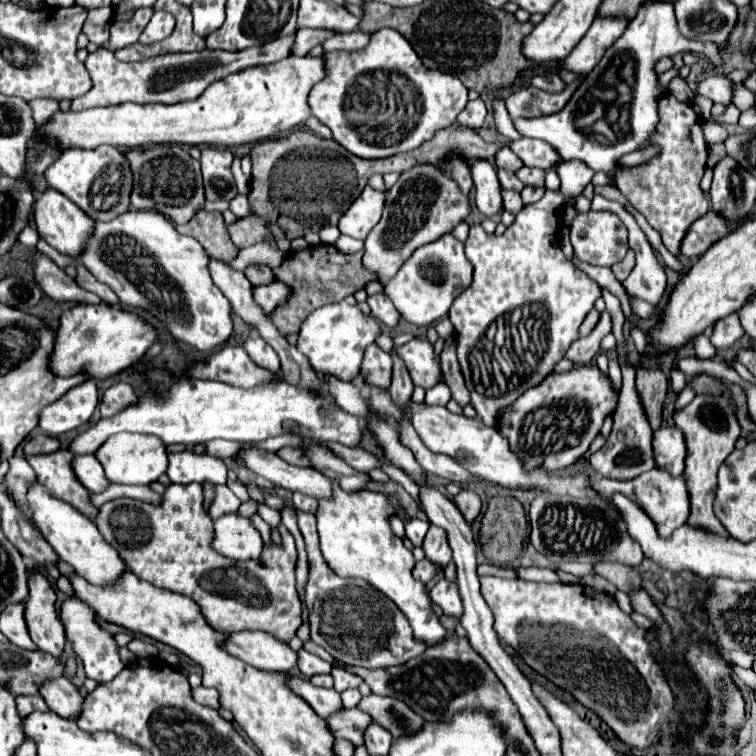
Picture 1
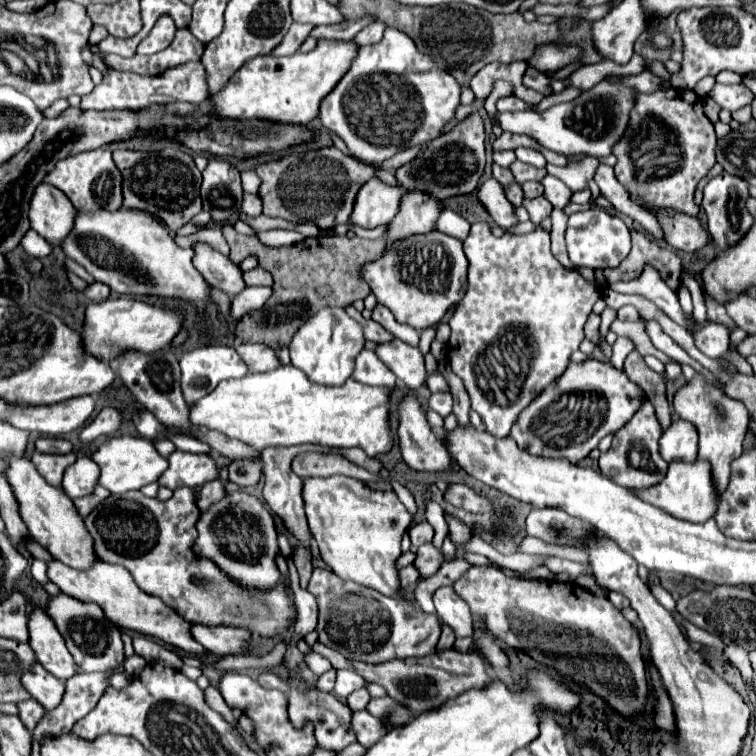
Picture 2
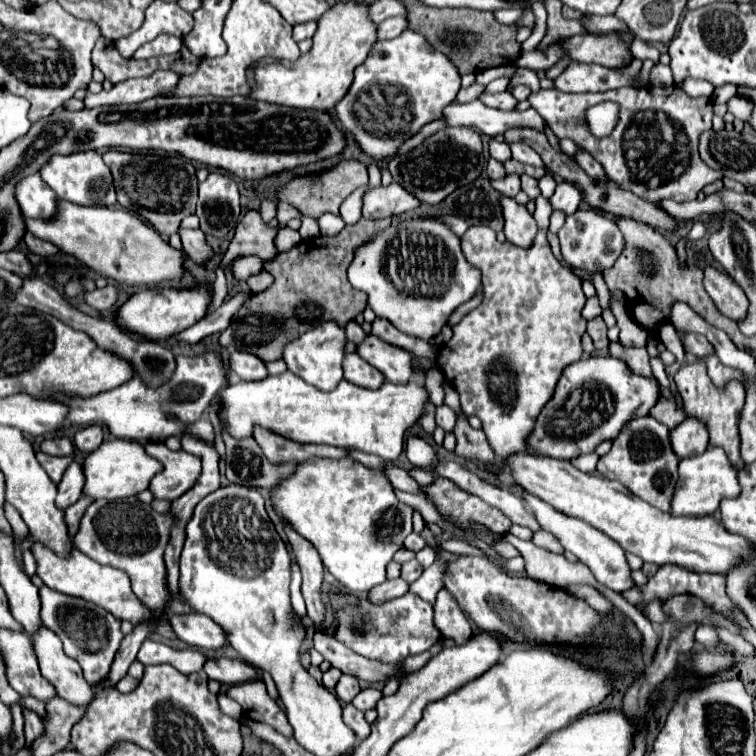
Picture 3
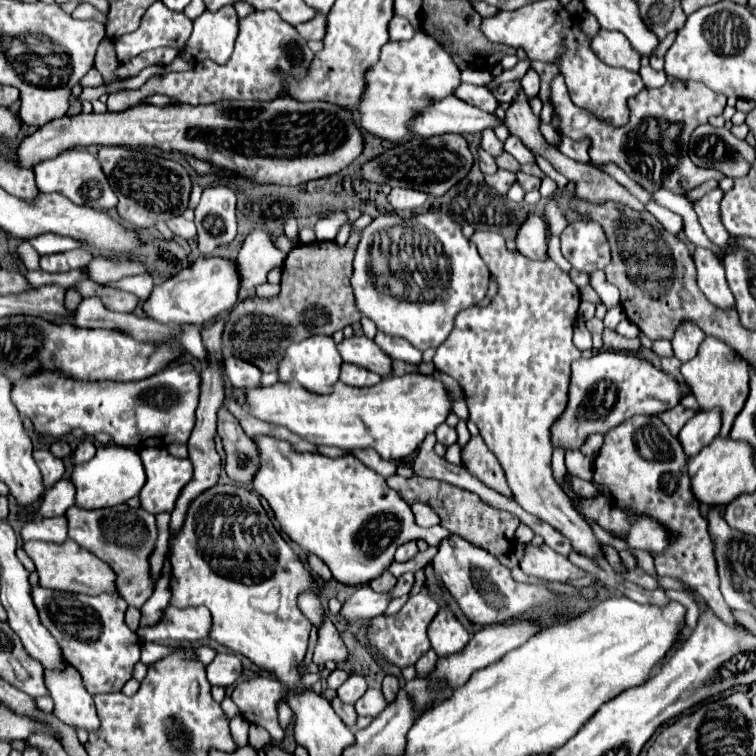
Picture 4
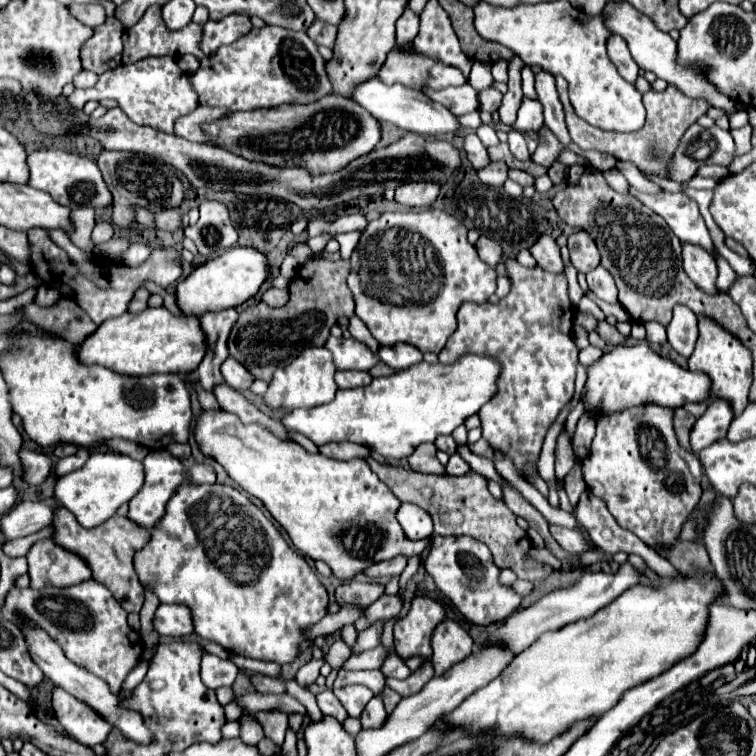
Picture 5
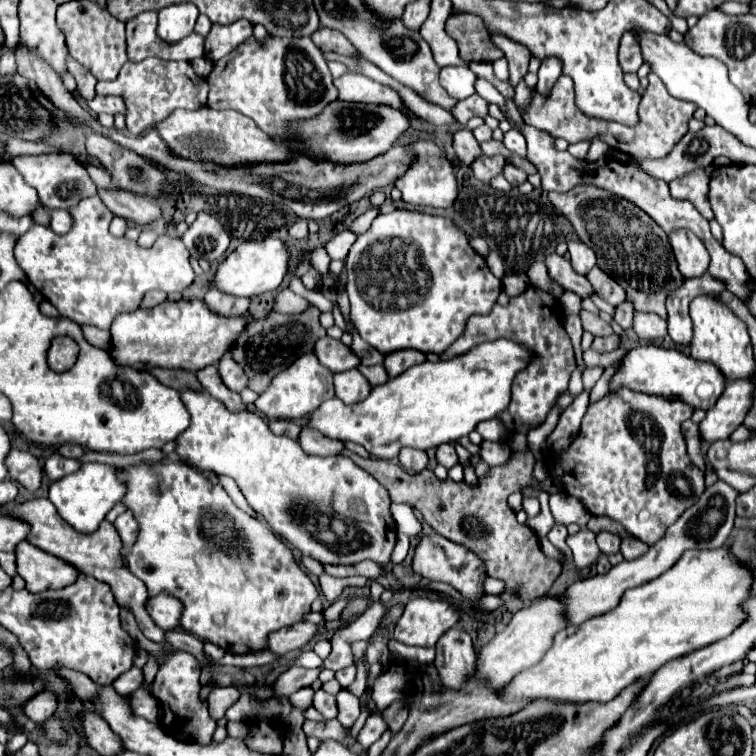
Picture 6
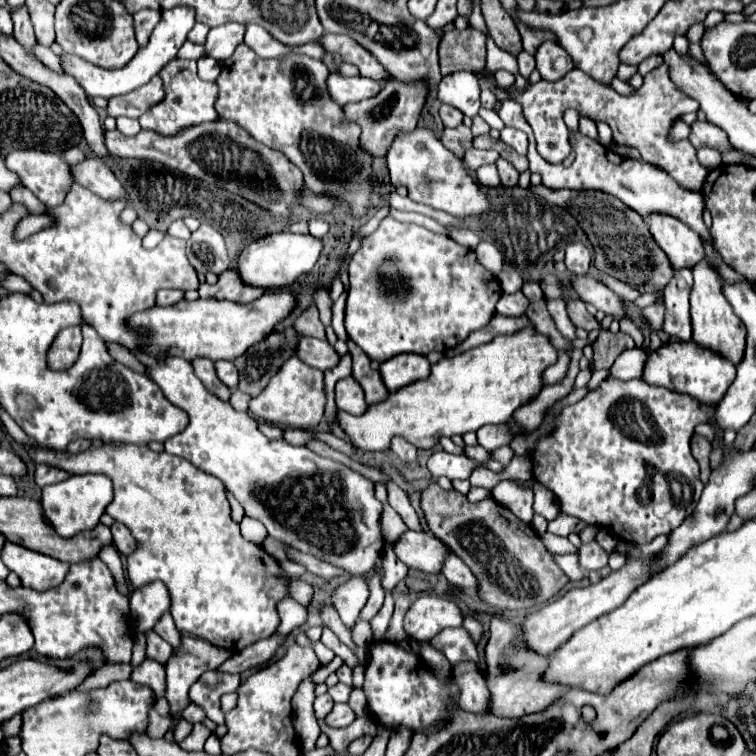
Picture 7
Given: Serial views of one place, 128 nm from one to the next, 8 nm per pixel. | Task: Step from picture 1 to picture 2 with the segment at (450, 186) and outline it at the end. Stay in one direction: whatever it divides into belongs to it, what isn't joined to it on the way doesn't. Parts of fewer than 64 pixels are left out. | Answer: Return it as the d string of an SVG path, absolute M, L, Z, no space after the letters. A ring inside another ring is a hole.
M404 192L404 204L386 230L388 242L402 236L430 232L438 220L440 210L442 206L438 204L438 200L432 200L432 196L424 192Z

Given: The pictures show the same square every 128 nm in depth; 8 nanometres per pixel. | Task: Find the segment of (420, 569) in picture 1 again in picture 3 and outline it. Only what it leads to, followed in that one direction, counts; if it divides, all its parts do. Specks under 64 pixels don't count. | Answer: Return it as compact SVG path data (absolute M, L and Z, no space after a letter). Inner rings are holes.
M398 578L398 580L388 580L388 582L372 588L372 590L368 592L368 600L370 600L372 604L384 604L384 602L388 602L388 600L392 600L392 598L398 598L398 596L406 594L406 592L408 592L408 584L406 584L402 578Z

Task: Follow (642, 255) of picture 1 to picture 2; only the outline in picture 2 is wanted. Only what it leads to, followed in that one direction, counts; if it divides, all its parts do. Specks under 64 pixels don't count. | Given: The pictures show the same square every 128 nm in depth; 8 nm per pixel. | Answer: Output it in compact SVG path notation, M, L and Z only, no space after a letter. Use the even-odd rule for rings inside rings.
M646 266L640 278L636 278L632 282L616 282L616 284L610 284L610 288L614 292L620 292L620 294L640 294L640 296L648 298L670 320L674 320L682 328L692 328L692 326L696 328L698 326L692 314L684 314L684 310L680 308L680 302L678 302L676 292L672 292L664 284L664 280L660 280L660 274L652 266Z

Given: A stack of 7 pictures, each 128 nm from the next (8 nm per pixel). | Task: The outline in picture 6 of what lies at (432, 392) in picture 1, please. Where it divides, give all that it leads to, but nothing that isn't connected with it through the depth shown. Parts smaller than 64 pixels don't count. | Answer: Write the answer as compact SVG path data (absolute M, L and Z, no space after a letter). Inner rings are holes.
M440 444L436 452L436 462L444 468L452 468L458 464L458 454L454 450L454 444Z

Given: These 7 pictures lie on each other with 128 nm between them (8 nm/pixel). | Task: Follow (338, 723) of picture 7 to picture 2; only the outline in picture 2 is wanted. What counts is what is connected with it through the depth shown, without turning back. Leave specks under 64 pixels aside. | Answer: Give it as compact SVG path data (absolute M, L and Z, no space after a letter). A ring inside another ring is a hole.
M338 670L338 678L336 678L336 696L346 698L350 696L354 690L364 686L364 678L356 676L356 672L348 672L348 670Z

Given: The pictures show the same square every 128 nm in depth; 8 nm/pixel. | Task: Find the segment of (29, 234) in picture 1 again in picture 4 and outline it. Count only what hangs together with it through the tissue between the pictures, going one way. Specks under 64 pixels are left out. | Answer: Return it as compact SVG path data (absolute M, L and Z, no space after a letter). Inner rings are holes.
M40 234L36 238L30 238L30 244L40 252L40 256L58 254L58 252L66 252L66 250L76 250L76 248L82 246L82 242L72 240L72 238L62 238L58 234Z

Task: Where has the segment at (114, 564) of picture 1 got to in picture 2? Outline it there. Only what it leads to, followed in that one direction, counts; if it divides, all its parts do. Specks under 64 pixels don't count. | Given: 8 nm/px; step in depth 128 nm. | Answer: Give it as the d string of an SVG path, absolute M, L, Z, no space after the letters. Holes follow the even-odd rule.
M14 456L8 462L6 478L8 478L8 484L12 486L20 516L30 536L38 544L42 544L56 560L68 564L70 568L76 568L76 570L90 568L90 564L96 562L96 556L92 552L92 538L88 536L88 530L84 528L84 518L80 518L80 514L76 512L72 500L60 488L50 486L40 476L40 472L36 470L36 466L28 456L20 456L20 458Z

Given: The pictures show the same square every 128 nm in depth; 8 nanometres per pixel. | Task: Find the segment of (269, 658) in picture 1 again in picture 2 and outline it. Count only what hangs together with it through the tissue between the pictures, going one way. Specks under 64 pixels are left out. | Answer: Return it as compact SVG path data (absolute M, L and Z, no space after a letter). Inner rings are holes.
M192 624L190 634L196 642L200 642L208 652L216 656L242 654L242 648L250 644L250 632L234 626L206 626Z

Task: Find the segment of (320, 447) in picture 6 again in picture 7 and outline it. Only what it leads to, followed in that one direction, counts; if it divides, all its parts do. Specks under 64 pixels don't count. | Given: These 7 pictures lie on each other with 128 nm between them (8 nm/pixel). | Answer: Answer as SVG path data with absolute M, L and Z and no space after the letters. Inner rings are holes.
M284 430L284 436L282 438L286 442L290 442L290 444L304 446L304 440L312 440L312 434L310 432L300 432L300 430Z

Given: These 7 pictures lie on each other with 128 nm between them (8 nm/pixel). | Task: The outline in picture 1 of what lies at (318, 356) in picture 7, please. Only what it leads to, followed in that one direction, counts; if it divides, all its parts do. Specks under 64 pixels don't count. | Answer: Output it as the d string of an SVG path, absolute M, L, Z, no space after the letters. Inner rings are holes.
M414 338L404 346L394 348L394 352L410 372L414 386L422 386L424 390L428 390L438 384L440 366L434 360L434 348L428 344L428 340Z

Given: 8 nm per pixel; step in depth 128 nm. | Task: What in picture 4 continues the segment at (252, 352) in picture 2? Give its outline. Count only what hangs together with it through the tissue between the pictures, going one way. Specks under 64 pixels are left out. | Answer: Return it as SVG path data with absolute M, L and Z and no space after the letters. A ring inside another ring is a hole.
M228 358L228 360L224 362L224 368L226 368L226 376L228 376L228 380L232 382L234 388L248 390L248 388L256 388L256 386L260 384L262 372L260 372L256 366L246 364L244 360Z

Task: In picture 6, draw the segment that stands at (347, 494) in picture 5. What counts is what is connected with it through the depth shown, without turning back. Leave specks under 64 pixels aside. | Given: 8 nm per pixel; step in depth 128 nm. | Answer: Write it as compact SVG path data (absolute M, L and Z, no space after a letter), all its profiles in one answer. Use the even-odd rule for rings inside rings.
M182 390L180 398L192 416L188 430L176 438L180 460L200 472L212 470L230 476L272 532L286 538L304 556L328 564L356 564L362 560L390 564L396 522L390 516L388 492L380 488L380 482L344 456L320 458L306 454L292 438L272 434L258 414L230 412L208 392Z

